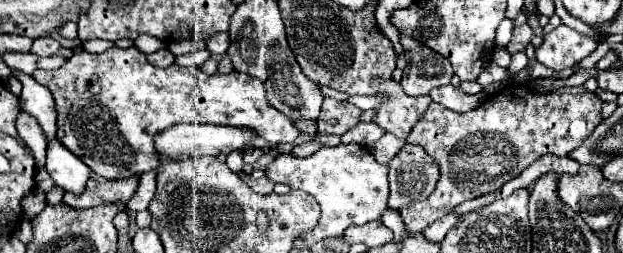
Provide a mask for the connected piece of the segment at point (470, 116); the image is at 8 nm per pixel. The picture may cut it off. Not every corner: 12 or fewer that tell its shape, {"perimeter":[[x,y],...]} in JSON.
{"perimeter":[[508,84],[464,112],[432,102],[408,142],[438,162],[418,234],[604,120],[580,86]]}

